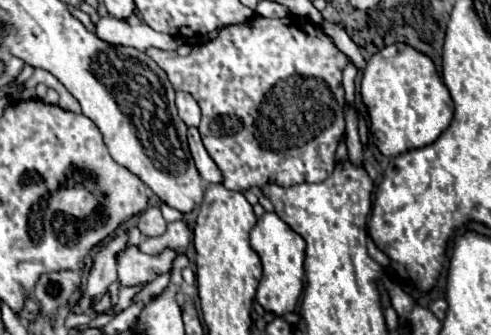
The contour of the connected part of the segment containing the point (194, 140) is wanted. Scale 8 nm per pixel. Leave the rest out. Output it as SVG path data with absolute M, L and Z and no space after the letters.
M196 127L188 129L188 147L190 147L192 159L196 163L196 169L198 169L200 177L206 183L222 183L222 173L216 167L216 163L212 161L212 157L208 155L208 151L206 151L206 147L204 147L204 143L202 143L200 133L198 133Z

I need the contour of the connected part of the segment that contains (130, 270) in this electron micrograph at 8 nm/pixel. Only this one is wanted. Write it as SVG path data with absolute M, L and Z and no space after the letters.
M128 247L118 259L118 285L120 287L138 287L154 281L158 275L164 275L172 269L178 249L164 249L158 255L140 253L136 247Z

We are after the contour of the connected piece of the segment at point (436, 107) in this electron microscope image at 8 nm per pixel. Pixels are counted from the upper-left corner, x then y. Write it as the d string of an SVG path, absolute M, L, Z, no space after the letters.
M388 45L376 55L372 55L362 73L362 101L370 115L370 131L374 135L374 143L386 157L394 157L410 149L420 149L434 143L454 117L452 97L442 79L438 77L434 63L426 53L416 51L410 45Z

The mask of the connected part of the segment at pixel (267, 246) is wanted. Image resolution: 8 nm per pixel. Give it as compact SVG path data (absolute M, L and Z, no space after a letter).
M264 213L250 231L250 247L258 253L264 269L254 299L264 311L278 317L294 311L304 289L304 239L294 233L276 213Z

